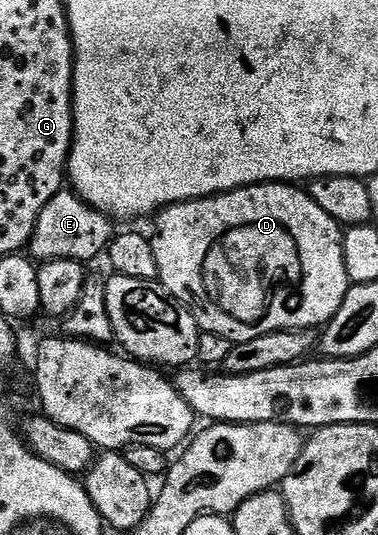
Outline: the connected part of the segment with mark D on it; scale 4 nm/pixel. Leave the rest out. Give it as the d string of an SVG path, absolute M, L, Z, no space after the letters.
M279 180L261 182L250 186L241 186L233 190L225 190L222 194L212 194L205 198L192 198L189 202L173 202L164 206L154 215L155 227L149 230L153 260L157 260L157 279L165 289L178 300L182 306L188 306L192 316L197 320L200 331L225 336L232 343L253 340L257 336L265 336L269 332L278 330L310 330L322 328L331 321L332 316L341 308L347 291L352 283L345 272L345 256L343 255L343 230L339 223L324 212L315 201L311 199L306 189L298 190L295 184L284 184Z

